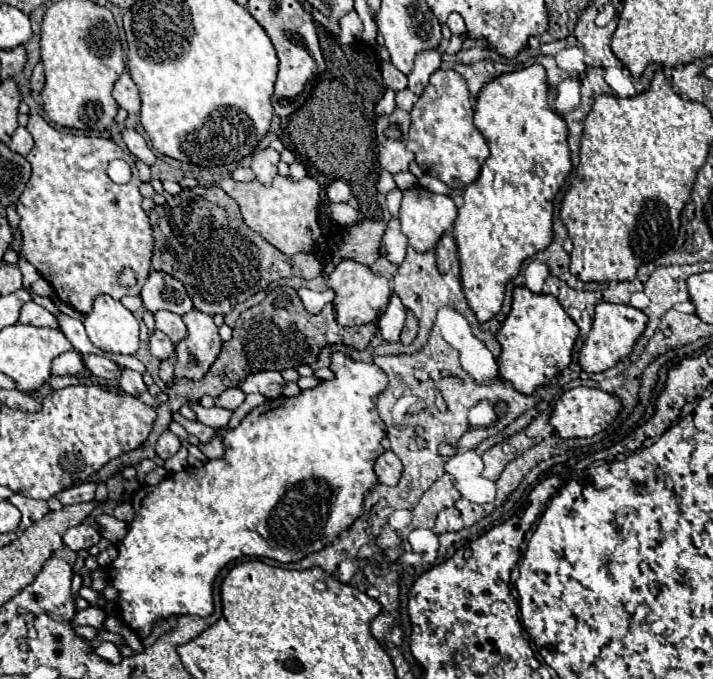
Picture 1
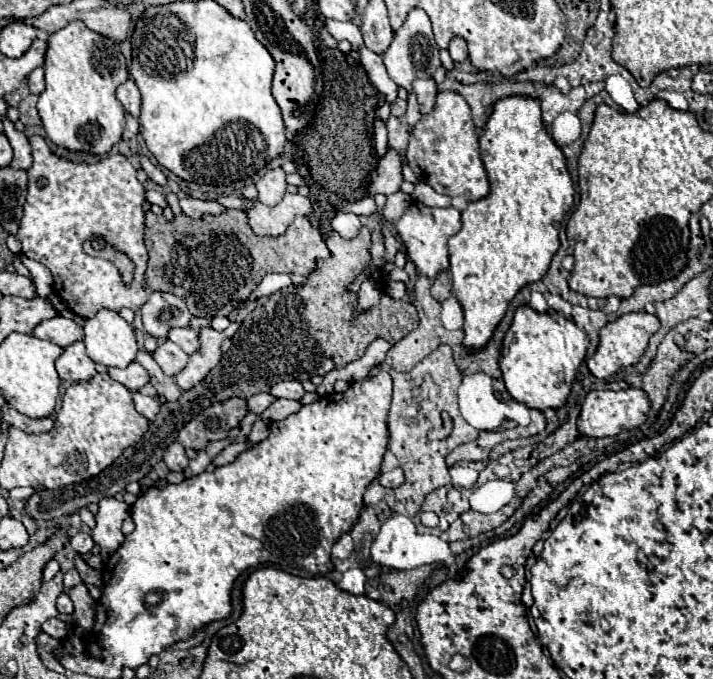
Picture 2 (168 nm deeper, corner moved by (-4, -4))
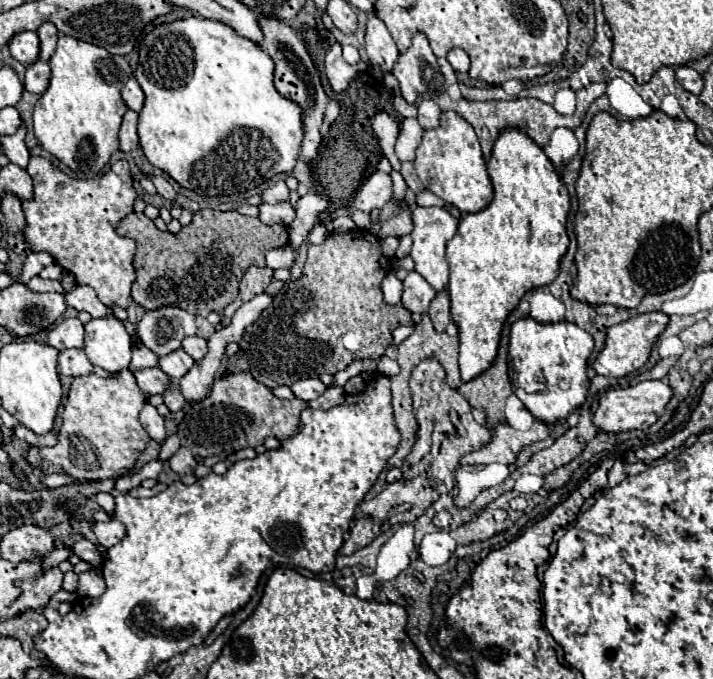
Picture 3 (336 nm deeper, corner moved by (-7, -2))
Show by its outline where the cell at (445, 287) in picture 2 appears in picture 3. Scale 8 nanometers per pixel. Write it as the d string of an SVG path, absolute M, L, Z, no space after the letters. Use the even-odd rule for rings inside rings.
M446 290L436 294L436 298L430 304L428 316L432 318L432 324L436 326L436 330L440 330L440 332L446 330L446 326L450 324L450 298L448 298Z

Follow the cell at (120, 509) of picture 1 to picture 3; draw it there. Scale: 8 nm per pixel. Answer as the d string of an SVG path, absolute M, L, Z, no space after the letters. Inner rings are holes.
M110 520L110 522L98 522L94 526L94 534L98 538L98 544L104 548L114 546L116 542L120 542L124 538L124 524L118 520Z

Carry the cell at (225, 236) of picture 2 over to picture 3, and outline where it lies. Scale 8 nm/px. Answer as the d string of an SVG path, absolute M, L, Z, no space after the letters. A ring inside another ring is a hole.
M200 210L194 214L192 222L184 226L178 234L162 232L144 214L128 214L116 228L120 236L132 238L136 242L134 268L136 280L132 284L132 300L144 310L156 310L160 306L178 306L194 316L206 316L216 310L222 312L238 296L238 284L248 270L248 266L264 266L264 254L268 250L288 244L288 232L284 226L266 226L260 218L250 218L240 212L220 212L220 210Z

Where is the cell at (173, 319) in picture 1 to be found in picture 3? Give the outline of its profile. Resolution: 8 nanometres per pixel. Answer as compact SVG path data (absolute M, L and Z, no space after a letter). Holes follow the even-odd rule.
M190 336L190 338L184 338L182 342L182 348L194 358L194 360L202 360L208 352L208 346L206 346L206 340L204 338L198 338L198 336Z

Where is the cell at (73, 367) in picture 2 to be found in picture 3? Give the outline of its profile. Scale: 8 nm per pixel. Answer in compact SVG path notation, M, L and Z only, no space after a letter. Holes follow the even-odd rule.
M62 350L58 354L58 370L66 376L88 376L92 374L94 366L92 362L86 358L84 350Z

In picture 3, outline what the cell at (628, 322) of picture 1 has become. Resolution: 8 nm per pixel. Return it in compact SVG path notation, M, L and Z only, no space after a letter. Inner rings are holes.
M648 312L648 314L640 314L636 318L630 318L630 320L622 322L622 324L610 326L606 346L598 354L598 358L594 362L594 370L600 376L606 376L606 378L620 378L620 376L626 376L626 374L634 372L634 370L642 368L650 358L650 350L652 350L654 342L664 332L668 322L670 322L670 318L664 312Z

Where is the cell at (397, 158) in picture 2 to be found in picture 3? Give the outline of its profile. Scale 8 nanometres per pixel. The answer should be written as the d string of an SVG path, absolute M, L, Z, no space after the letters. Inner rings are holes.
M374 172L358 190L352 206L362 212L372 212L374 208L382 208L392 198L392 178L384 172Z

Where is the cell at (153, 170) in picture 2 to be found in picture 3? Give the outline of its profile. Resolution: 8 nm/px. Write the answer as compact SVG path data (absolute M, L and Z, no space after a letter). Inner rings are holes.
M152 176L152 182L154 182L154 186L156 186L156 190L158 190L158 194L160 194L162 198L166 198L166 200L170 200L170 202L176 200L176 190L170 186L168 180L164 180L162 176Z

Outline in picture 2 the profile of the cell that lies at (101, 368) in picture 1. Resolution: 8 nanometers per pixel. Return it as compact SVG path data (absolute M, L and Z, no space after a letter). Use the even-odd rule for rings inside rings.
M131 362L127 368L105 368L109 378L123 384L125 388L129 390L137 390L137 388L143 388L147 382L149 382L149 376L147 372L143 370L141 364L137 362Z

